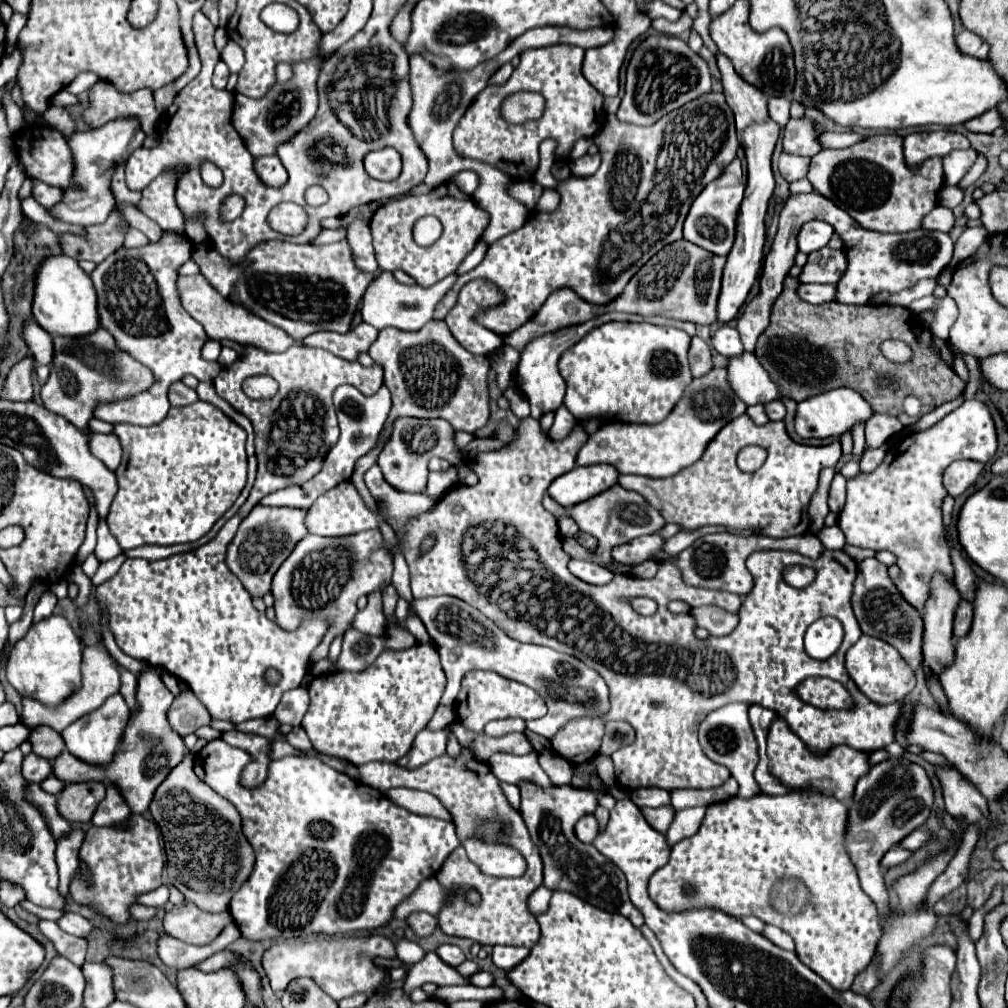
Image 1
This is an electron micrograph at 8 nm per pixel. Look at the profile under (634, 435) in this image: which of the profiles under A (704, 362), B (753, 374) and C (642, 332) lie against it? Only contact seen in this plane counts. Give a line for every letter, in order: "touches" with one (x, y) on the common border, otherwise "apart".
A: touches (705, 374)
B: touches (733, 390)
C: touches (640, 423)

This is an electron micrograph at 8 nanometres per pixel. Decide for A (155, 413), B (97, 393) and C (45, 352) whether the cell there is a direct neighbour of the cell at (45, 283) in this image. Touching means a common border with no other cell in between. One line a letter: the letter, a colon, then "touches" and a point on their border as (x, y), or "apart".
A: touches (97, 300)
B: touches (77, 336)
C: touches (42, 327)

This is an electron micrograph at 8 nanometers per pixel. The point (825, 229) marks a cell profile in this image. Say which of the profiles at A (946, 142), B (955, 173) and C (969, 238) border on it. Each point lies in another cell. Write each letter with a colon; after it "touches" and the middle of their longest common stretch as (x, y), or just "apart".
A: apart
B: apart
C: apart

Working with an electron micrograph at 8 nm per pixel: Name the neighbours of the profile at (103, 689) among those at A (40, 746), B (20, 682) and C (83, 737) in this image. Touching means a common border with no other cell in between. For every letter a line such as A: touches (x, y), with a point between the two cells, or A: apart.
A: touches (48, 726)
B: touches (68, 695)
C: touches (88, 713)

